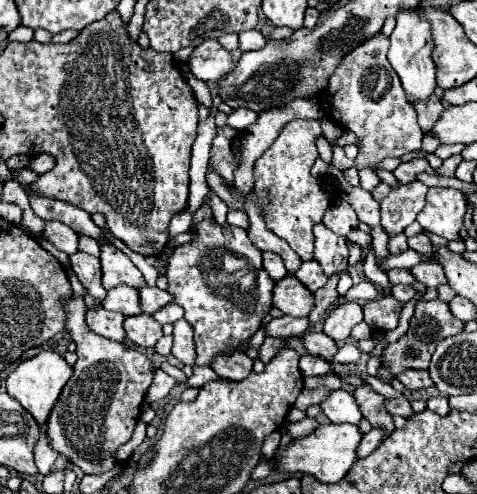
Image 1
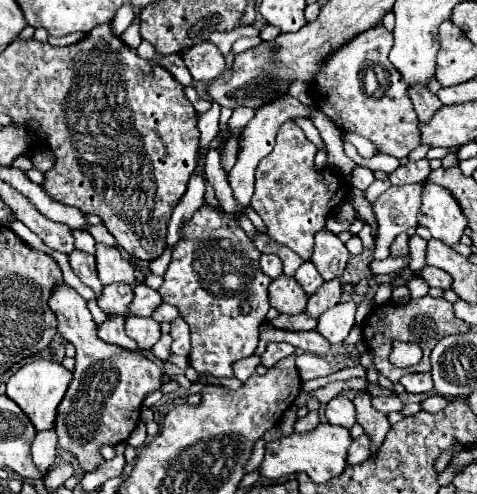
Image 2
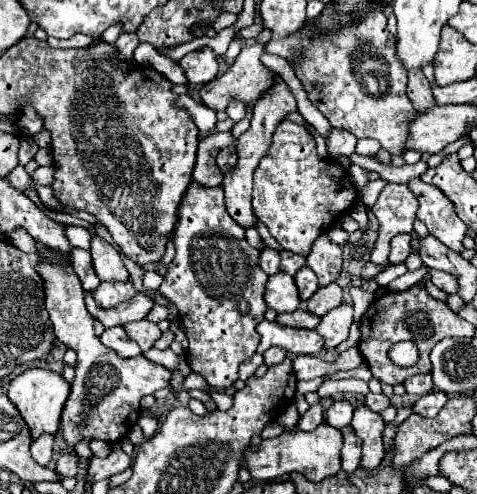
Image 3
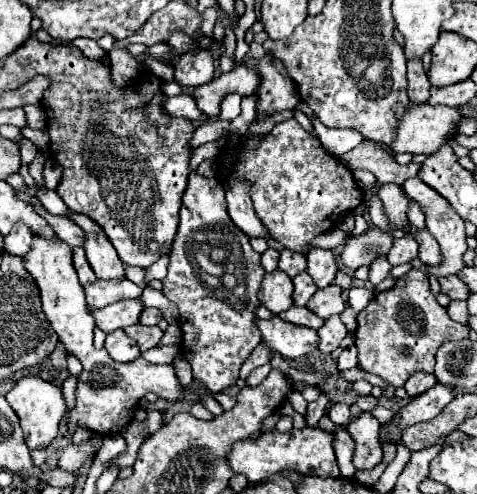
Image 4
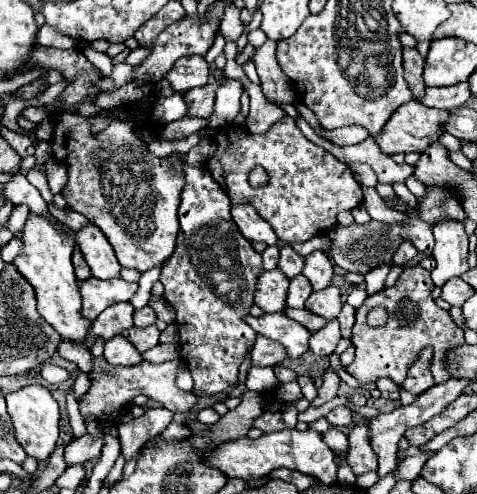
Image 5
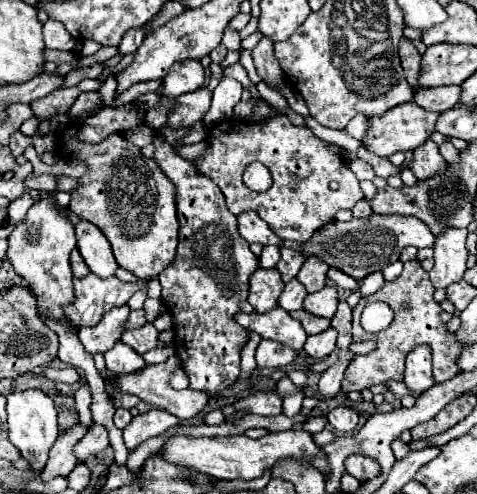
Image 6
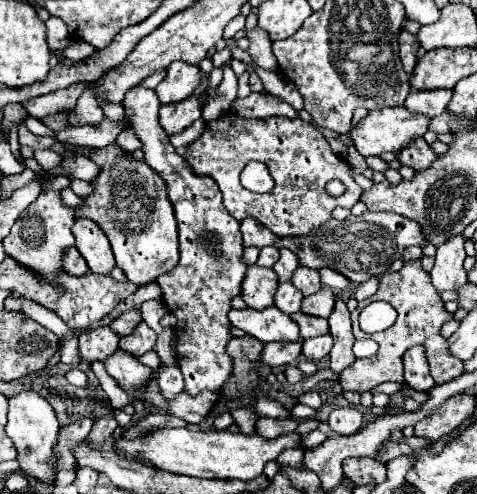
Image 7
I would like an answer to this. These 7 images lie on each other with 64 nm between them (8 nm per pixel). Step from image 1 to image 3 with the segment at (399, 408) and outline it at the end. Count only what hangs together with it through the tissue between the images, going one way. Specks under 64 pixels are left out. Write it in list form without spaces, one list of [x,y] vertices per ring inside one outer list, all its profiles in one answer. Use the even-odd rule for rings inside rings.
[[[368,392],[368,394],[364,396],[364,402],[366,402],[368,408],[374,410],[374,412],[382,412],[382,410],[386,410],[386,408],[392,406],[392,404],[390,404],[390,398],[388,398],[386,394],[372,394],[372,392]]]

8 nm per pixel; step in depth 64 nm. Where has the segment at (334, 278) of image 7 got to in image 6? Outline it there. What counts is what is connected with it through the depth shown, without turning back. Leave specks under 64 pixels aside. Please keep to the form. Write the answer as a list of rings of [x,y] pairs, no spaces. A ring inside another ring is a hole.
[[[330,268],[328,278],[334,280],[338,286],[342,286],[342,288],[346,288],[346,290],[356,290],[356,288],[360,286],[360,282],[358,282],[356,278],[352,278],[352,276],[348,276],[348,274],[336,270],[336,268]]]

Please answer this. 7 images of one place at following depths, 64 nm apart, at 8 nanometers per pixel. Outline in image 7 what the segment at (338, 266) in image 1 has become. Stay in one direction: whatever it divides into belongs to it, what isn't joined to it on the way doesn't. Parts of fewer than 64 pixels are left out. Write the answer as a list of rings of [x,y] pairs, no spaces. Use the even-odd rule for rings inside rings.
[[[300,266],[294,276],[292,276],[292,284],[304,294],[316,294],[320,288],[322,288],[322,282],[320,282],[320,270],[314,270],[314,268],[306,268],[306,266]]]

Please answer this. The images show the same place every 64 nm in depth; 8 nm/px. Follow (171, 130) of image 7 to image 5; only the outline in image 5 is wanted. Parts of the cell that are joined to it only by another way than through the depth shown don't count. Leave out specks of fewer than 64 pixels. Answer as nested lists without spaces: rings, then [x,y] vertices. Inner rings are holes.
[[[222,76],[218,82],[210,82],[202,88],[192,88],[186,92],[184,100],[188,102],[190,108],[190,116],[198,116],[198,118],[210,118],[214,114],[214,100],[216,100],[216,90],[228,82],[226,76]]]

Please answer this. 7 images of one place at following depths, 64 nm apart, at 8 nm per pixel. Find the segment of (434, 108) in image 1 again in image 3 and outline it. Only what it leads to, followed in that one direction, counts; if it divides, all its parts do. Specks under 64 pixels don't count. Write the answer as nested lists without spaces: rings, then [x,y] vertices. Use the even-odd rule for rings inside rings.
[[[412,72],[412,76],[408,76],[408,98],[414,104],[416,112],[420,112],[420,114],[424,114],[436,106],[432,88],[422,72]]]

